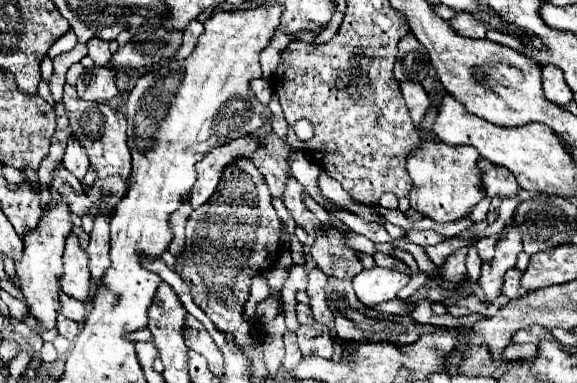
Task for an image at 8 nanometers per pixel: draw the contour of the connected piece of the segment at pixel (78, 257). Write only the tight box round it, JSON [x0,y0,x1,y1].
[58,234,90,300]

